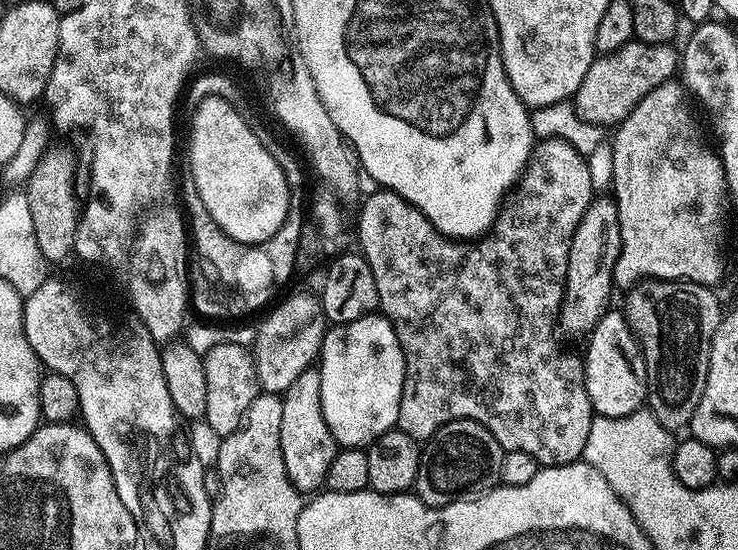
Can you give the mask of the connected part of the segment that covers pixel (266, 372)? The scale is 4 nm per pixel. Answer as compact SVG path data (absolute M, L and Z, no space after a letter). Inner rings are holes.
M303 292L282 300L271 309L273 312L258 324L256 341L250 345L261 389L277 394L283 394L287 388L294 386L294 378L298 378L298 374L317 363L326 331L324 309L320 307L319 299Z

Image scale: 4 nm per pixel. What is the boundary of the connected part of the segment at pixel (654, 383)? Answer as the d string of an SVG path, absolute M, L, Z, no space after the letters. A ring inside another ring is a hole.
M642 280L633 288L627 289L622 305L624 316L628 320L628 324L632 327L632 332L636 339L640 341L640 348L644 351L644 361L646 362L646 374L648 375L648 398L647 407L653 416L658 418L658 422L663 428L667 428L669 432L679 433L679 428L687 429L692 423L692 415L694 410L698 410L698 402L702 398L702 390L706 390L706 374L708 373L708 363L710 362L710 350L712 349L712 339L718 330L722 319L722 311L720 312L720 300L715 296L711 287L702 284L690 284L687 280Z

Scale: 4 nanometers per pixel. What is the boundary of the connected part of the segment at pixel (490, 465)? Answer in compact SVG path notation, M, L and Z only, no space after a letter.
M455 420L443 424L423 445L420 465L414 485L415 495L431 508L441 508L465 497L479 496L481 492L500 484L504 448L482 426L473 420Z

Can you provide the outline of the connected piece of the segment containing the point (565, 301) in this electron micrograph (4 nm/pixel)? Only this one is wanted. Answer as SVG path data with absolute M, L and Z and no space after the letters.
M612 198L593 199L592 205L582 214L578 230L570 242L570 254L566 262L564 279L564 297L560 303L560 312L556 315L556 327L559 335L568 340L580 340L591 336L594 326L609 311L608 299L614 293L612 278L614 266L622 247L622 230L618 222L616 201Z

